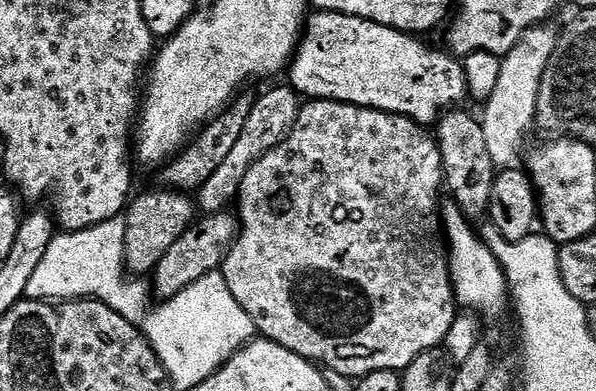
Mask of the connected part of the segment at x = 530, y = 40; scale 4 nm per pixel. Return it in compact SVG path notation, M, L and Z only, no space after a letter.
M540 25L525 33L521 41L507 55L502 56L500 77L493 95L485 102L486 111L481 115L485 129L485 143L489 155L493 158L496 168L511 169L522 158L525 137L534 126L537 97L541 89L541 77L545 77L545 69L553 57L559 44L560 32L554 31L551 25Z

